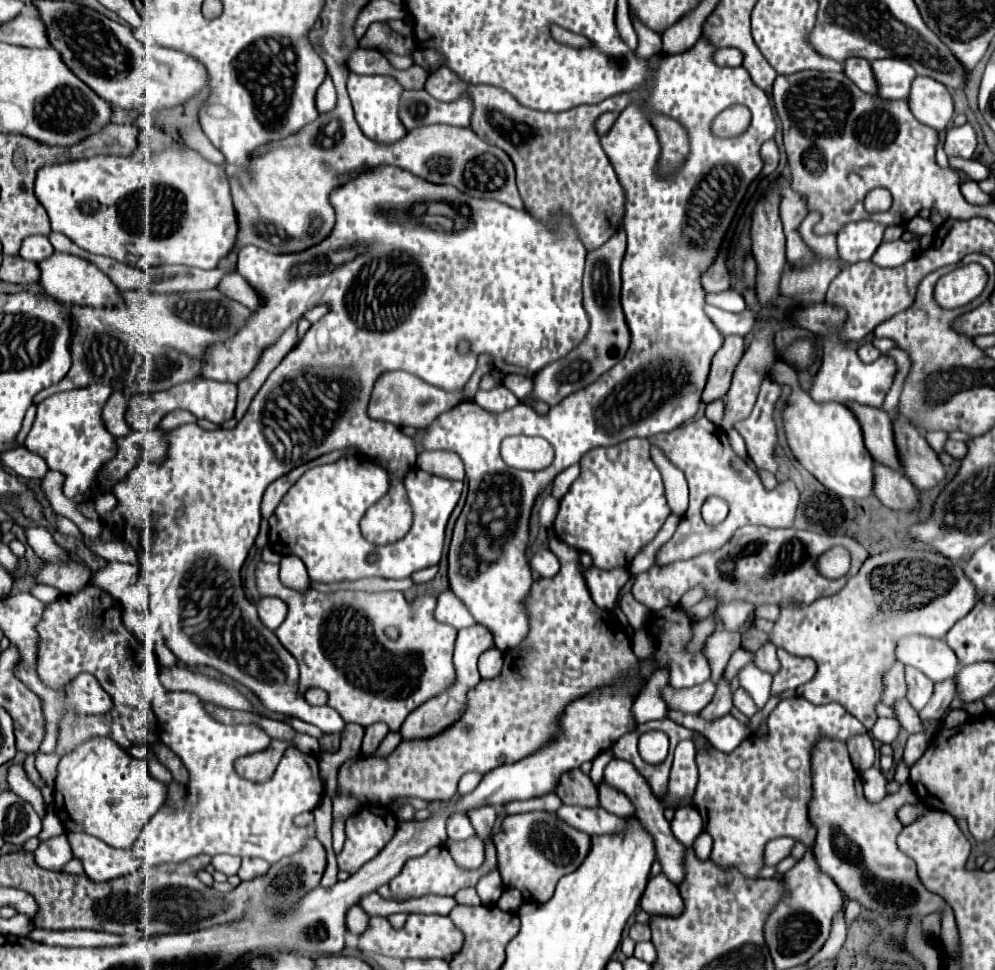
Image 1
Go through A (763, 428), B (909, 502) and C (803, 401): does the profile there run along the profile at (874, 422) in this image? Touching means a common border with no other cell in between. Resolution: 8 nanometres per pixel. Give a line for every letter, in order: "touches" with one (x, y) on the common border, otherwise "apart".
A: apart
B: touches (887, 466)
C: touches (861, 432)

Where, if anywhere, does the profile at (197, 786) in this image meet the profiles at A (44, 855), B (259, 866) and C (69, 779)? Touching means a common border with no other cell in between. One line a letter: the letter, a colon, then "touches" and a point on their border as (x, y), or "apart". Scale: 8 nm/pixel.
A: touches (68, 844)
B: touches (257, 857)
C: touches (113, 846)

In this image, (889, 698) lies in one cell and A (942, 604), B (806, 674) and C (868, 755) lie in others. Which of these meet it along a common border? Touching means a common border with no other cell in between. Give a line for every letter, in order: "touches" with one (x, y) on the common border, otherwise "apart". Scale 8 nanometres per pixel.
A: touches (881, 680)
B: apart
C: apart

